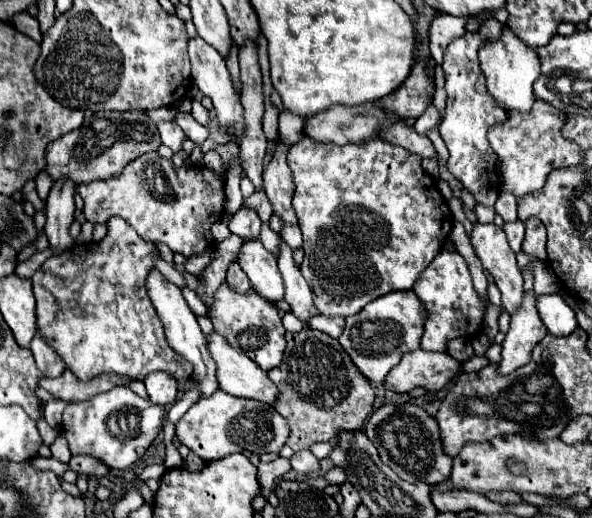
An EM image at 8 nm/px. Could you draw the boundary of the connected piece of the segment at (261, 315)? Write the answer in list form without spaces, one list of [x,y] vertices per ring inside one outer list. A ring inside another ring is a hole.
[[[222,282],[216,294],[212,296],[212,300],[206,302],[206,306],[208,306],[208,316],[214,324],[214,332],[224,336],[230,342],[230,346],[238,348],[240,352],[246,352],[256,364],[260,364],[264,372],[280,364],[282,352],[286,348],[286,338],[284,338],[286,328],[282,326],[280,314],[272,302],[264,300],[254,290],[242,294],[238,290],[232,290],[228,282]],[[244,334],[246,334],[246,348],[244,348]]]

